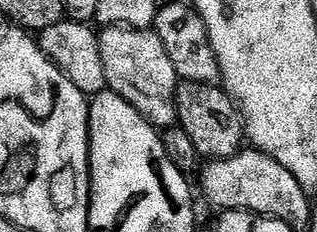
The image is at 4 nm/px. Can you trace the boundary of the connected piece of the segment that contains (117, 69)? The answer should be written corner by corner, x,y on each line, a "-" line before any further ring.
109,26
99,31
100,51
106,68
107,89
126,100
157,128
175,127
178,122
178,79
166,44
155,29
129,30
126,26

